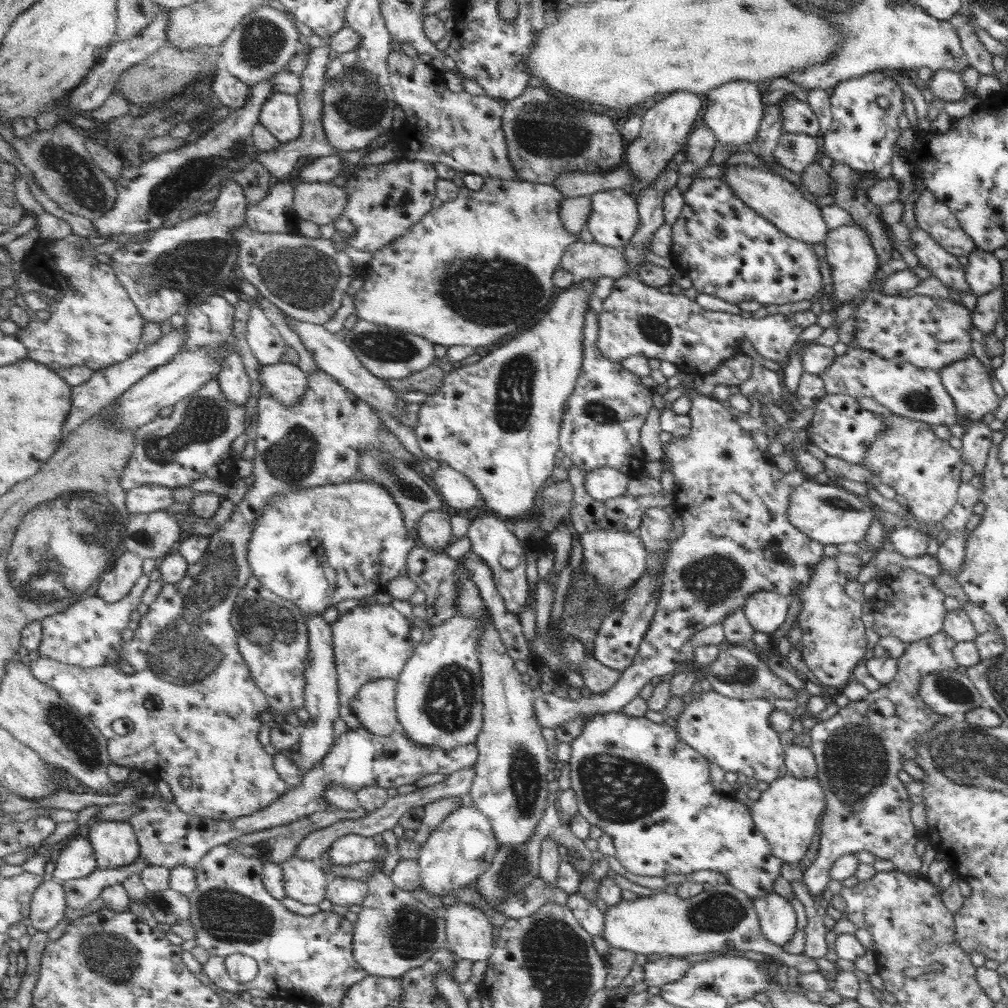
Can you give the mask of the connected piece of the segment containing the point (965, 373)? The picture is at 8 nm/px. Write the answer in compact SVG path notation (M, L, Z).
M977 358L959 360L937 372L947 394L953 398L961 424L981 420L999 406L999 394L993 390L989 374Z

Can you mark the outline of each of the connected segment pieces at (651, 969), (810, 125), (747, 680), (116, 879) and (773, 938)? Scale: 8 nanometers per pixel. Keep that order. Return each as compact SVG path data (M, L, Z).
M661 956L655 962L647 962L643 966L643 982L649 986L661 988L663 984L669 984L673 980L679 980L687 972L689 964L683 958L669 958Z
M791 100L783 104L781 126L783 126L783 132L789 132L789 134L807 134L813 138L821 138L821 128L815 114L811 112L809 104L801 100Z
M727 646L723 648L723 652L719 652L717 660L713 662L709 674L705 674L705 680L711 684L711 688L723 696L729 698L737 698L737 700L775 700L775 698L785 698L785 700L793 700L795 698L795 690L787 684L783 684L783 680L779 680L771 668L767 668L759 658L755 650L749 648L741 648L741 646Z
M137 860L135 864L127 866L127 868L115 868L115 870L95 870L91 876L81 878L81 880L71 880L65 882L67 888L67 902L69 908L75 910L83 910L87 908L87 904L91 904L91 900L99 900L103 898L103 890L109 886L117 886L123 884L125 880L129 880L133 874L141 874L149 864L145 860Z
M767 894L759 900L753 900L753 908L759 918L761 934L775 946L783 946L797 932L795 928L795 912L779 894Z

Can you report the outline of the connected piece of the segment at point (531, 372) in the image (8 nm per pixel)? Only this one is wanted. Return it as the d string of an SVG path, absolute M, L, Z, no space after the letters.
M581 280L581 288L577 290L561 290L553 310L541 324L503 348L487 352L487 356L483 354L477 364L453 366L453 370L443 376L443 386L421 404L415 436L423 454L435 462L447 462L469 476L485 498L485 506L499 512L497 516L507 520L509 526L537 516L535 506L543 484L553 476L555 466L559 466L557 452L561 450L563 408L581 368L581 324L587 308L585 292L589 290L593 290L593 280Z

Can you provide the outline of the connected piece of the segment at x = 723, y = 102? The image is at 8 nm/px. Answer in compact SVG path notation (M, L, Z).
M729 82L713 88L705 94L705 112L703 112L703 124L713 134L713 138L725 146L731 146L733 152L739 152L741 146L749 146L759 132L763 104L757 92L757 84L749 82Z

